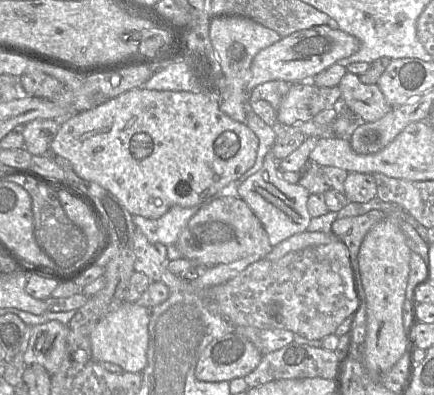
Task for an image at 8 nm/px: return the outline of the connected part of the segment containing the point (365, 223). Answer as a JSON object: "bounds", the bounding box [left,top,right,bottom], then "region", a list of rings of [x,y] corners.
{"bounds":[331,210,387,277],"region":[[[370,210],[362,215],[337,218],[331,225],[333,232],[348,248],[349,259],[359,277],[358,252],[367,232],[387,214],[381,210]]]}

